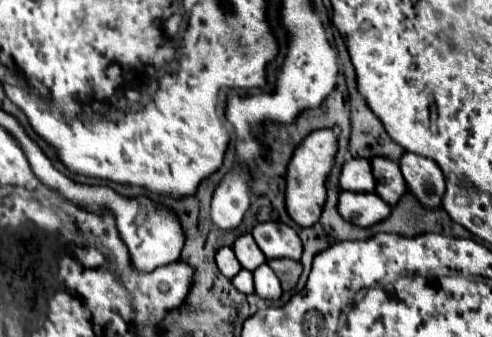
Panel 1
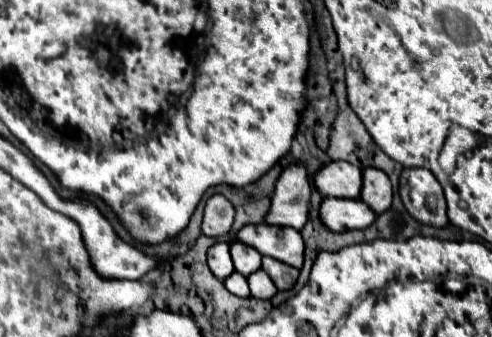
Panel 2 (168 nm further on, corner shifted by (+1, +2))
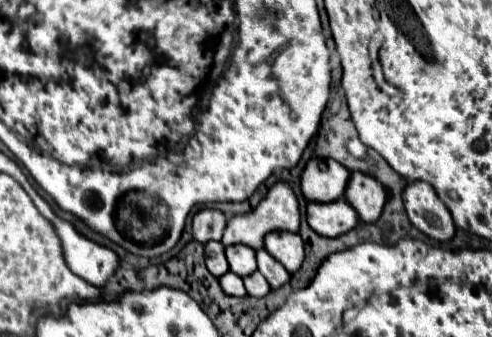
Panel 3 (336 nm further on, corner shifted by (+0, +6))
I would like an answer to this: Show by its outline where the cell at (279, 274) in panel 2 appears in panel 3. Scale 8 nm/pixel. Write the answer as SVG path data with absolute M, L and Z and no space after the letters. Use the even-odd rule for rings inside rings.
M265 249L257 251L257 269L263 273L263 277L267 279L271 289L279 289L281 285L285 285L291 279L287 269L279 261L275 261Z

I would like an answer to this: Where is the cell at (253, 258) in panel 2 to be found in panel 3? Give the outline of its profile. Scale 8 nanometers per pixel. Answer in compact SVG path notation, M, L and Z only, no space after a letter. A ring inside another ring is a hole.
M231 245L225 249L225 257L229 263L229 271L233 271L239 277L247 277L249 273L257 271L255 263L255 251L249 249L247 245Z

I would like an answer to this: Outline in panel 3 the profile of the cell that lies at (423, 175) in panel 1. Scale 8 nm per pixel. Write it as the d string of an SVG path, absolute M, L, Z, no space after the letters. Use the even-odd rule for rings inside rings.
M407 183L403 191L405 209L409 221L427 237L437 243L445 243L455 235L455 223L449 215L449 209L435 195L433 187L427 183Z

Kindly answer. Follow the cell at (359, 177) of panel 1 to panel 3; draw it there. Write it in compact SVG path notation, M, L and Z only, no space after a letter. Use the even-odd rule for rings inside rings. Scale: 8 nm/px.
M313 157L301 173L301 193L311 203L329 203L343 197L349 171L333 159Z

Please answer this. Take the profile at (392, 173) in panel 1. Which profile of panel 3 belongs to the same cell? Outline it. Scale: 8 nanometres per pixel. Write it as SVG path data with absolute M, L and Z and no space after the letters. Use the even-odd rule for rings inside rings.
M351 173L343 197L349 205L353 205L359 221L363 223L377 221L387 201L385 187L381 187L379 181L365 173Z

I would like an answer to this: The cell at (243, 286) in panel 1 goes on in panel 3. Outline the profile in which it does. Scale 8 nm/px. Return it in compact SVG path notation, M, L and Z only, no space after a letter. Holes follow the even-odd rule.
M231 271L225 273L225 275L219 279L219 283L221 283L223 291L229 293L229 295L235 295L235 297L243 297L243 295L247 295L247 293L245 293L245 287L243 287L243 279L237 277L237 275L231 273Z

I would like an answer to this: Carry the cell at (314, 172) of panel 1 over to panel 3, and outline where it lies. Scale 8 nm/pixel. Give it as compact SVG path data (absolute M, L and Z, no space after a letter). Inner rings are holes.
M277 183L269 189L269 193L265 195L265 199L251 211L251 213L243 213L243 215L233 215L227 221L227 227L223 231L221 243L225 247L229 245L249 245L251 249L259 251L263 247L263 237L271 231L291 231L297 233L299 231L299 207L297 207L297 197L293 193L293 189L287 183Z

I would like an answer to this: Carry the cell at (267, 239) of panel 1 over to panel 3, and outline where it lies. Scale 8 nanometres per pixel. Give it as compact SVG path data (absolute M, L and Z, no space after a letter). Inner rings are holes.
M273 231L265 237L265 249L289 271L295 273L303 263L303 241L297 233Z

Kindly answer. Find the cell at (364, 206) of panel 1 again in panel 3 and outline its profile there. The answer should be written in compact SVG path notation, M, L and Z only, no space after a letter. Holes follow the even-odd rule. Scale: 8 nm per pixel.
M343 199L333 203L309 203L307 205L307 223L309 227L323 237L339 237L353 229L357 221L357 213L353 213L351 205Z

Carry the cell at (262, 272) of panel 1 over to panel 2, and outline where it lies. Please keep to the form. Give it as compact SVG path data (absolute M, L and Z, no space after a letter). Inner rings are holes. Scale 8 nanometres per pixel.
M258 269L256 273L252 273L248 277L248 285L250 285L252 297L256 297L256 299L272 299L278 293L276 285L272 283L272 279L262 269Z

